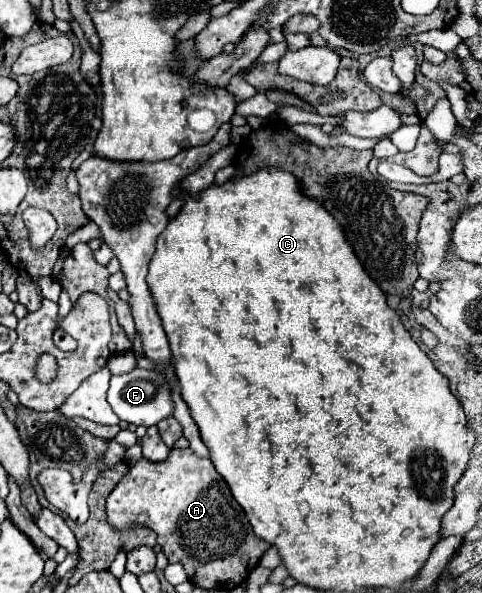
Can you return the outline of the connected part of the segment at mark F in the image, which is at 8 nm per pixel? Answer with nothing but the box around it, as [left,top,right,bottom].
[107,367,175,427]

